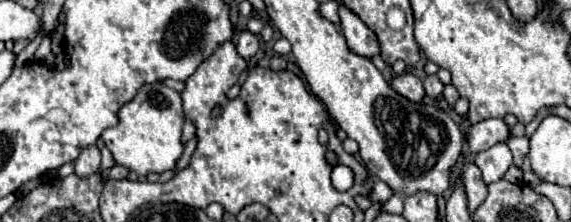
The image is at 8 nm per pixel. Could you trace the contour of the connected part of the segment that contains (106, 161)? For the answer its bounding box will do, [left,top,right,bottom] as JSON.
[101,146,114,181]

